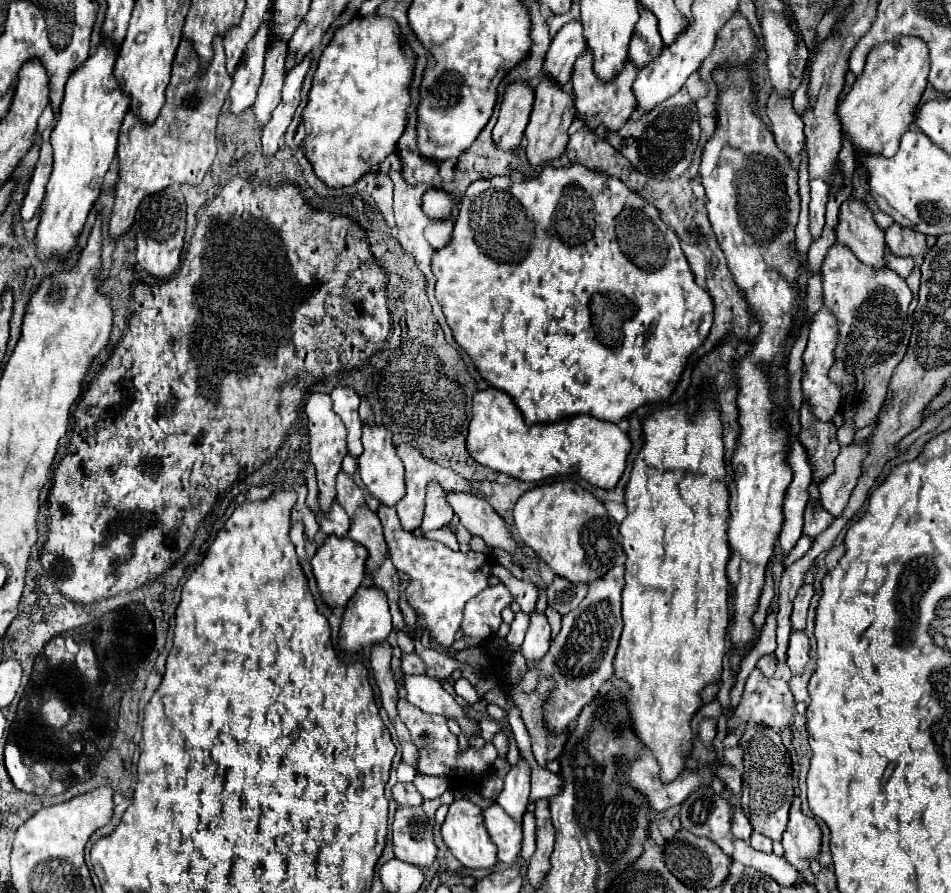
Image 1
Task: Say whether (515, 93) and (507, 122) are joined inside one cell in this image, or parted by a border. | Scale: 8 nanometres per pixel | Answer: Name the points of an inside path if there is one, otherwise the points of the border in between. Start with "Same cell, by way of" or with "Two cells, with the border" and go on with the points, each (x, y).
Same cell, by way of (509, 113)

